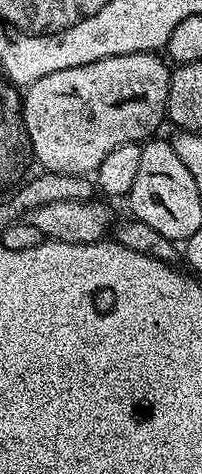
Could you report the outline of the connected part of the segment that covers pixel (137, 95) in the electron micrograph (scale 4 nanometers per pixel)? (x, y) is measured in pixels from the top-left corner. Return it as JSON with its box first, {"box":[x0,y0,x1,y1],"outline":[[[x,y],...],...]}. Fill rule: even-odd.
{"box":[22,52,170,177],"outline":[[[135,52],[107,56],[98,62],[90,62],[86,66],[70,70],[54,70],[54,74],[46,74],[38,78],[38,82],[27,85],[22,96],[23,114],[35,163],[40,163],[44,172],[87,177],[95,173],[102,158],[106,158],[106,154],[110,154],[114,146],[122,146],[126,142],[147,141],[155,133],[152,131],[160,123],[165,123],[169,75],[170,68],[163,55]]]}

